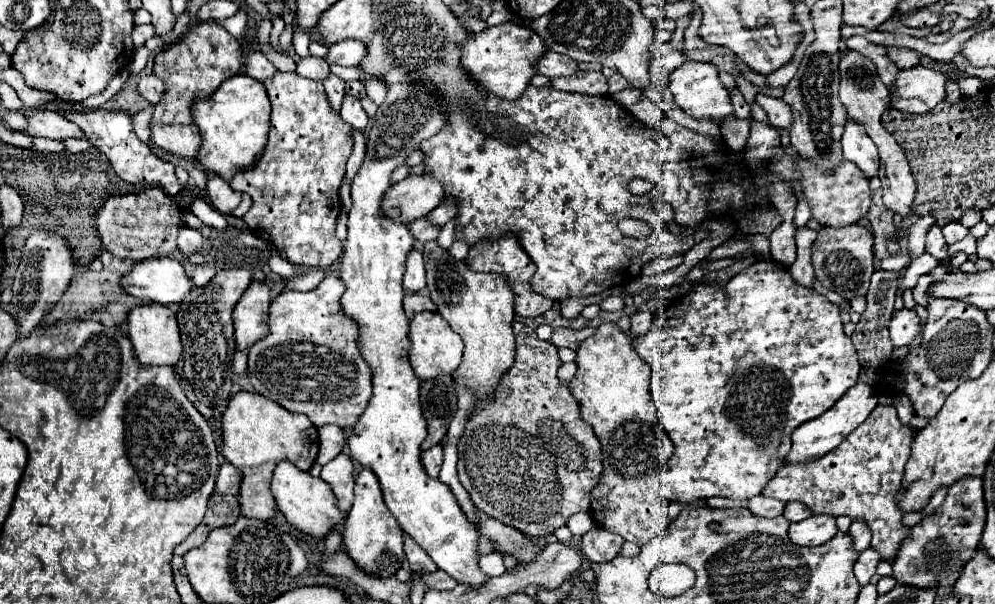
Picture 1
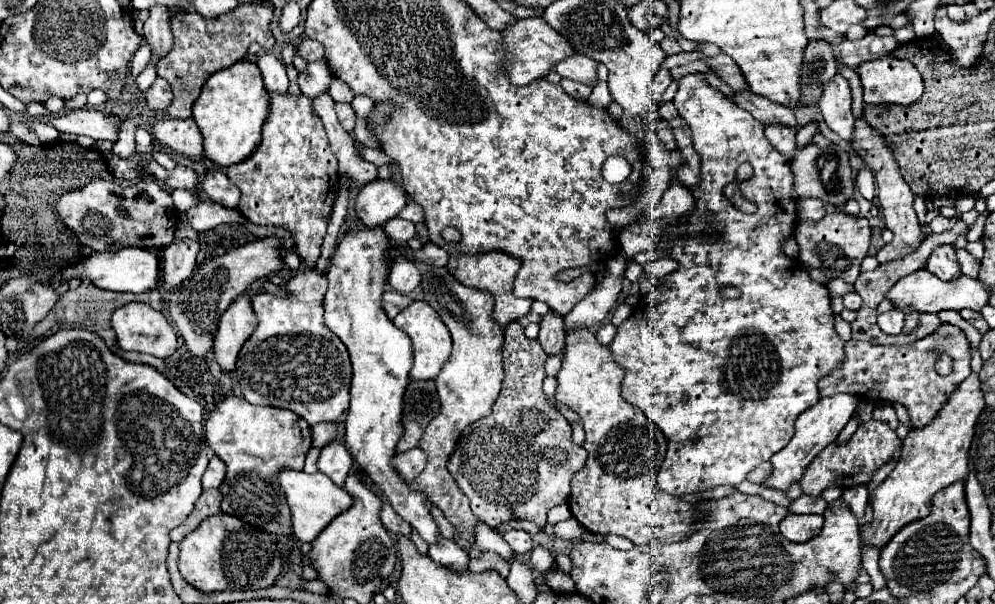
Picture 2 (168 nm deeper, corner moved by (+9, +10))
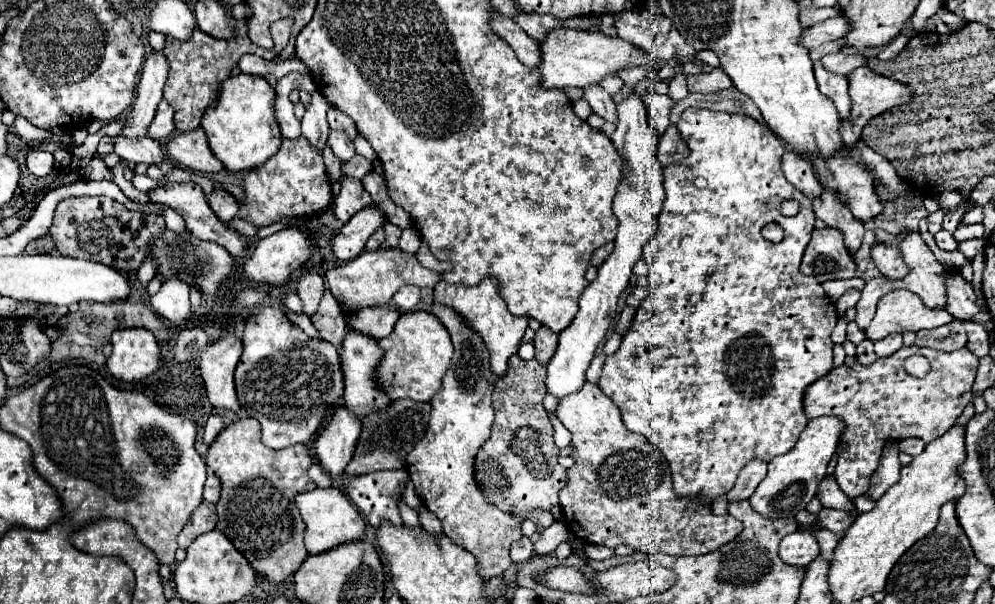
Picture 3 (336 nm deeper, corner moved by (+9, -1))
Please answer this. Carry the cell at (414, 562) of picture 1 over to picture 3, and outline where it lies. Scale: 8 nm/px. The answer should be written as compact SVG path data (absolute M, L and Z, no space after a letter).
M406 470L370 472L352 478L346 488L346 494L374 528L378 528L382 520L390 520L398 526L402 524L398 500L404 494L406 480Z

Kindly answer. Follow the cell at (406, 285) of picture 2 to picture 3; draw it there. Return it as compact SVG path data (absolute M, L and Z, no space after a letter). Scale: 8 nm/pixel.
M404 286L394 294L394 302L400 312L414 312L420 302L420 290L416 286Z

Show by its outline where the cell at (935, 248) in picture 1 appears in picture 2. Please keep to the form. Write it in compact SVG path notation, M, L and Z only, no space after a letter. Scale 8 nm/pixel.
M938 245L932 251L932 255L928 257L926 269L932 271L934 275L938 275L944 281L954 279L954 275L960 273L960 267L958 267L958 261L956 261L956 249L952 245Z

